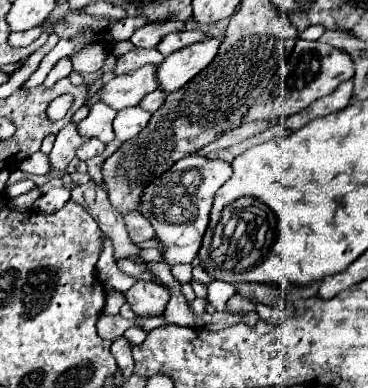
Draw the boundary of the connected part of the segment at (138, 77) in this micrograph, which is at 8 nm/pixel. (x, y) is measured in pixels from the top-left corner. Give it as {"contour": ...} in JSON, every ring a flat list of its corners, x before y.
{"contour":[[146,65,136,71,110,79,100,91,100,101,120,111,120,109,138,105,140,97,154,91,156,87,158,87,156,65]]}

